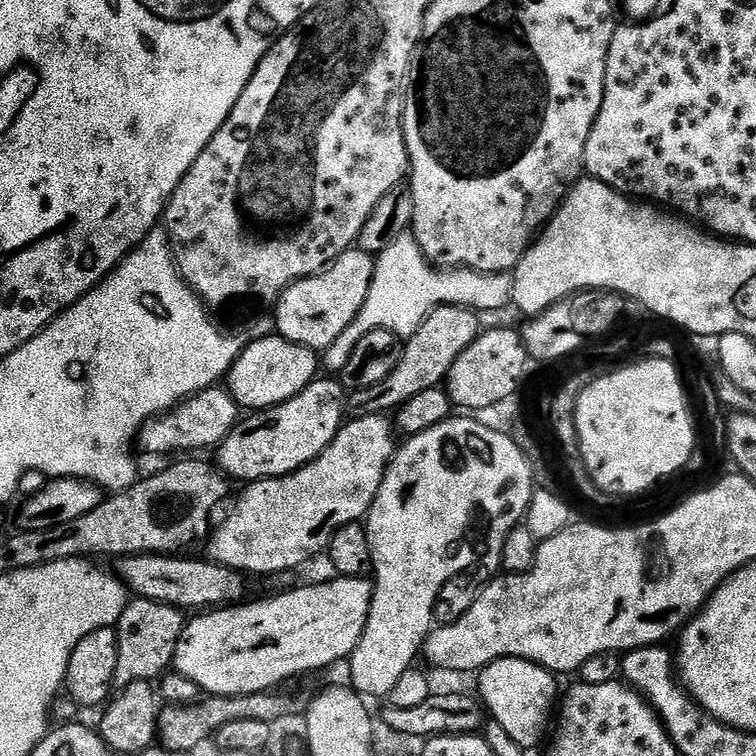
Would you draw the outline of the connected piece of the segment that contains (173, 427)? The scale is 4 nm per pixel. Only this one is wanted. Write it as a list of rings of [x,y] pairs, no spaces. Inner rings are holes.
[[[213,386],[204,388],[181,400],[175,407],[150,417],[140,425],[138,448],[144,452],[153,452],[156,456],[168,456],[171,452],[188,454],[191,448],[215,449],[228,436],[232,427],[238,423],[238,405],[229,394],[227,387]],[[140,438],[140,442],[139,442]]]

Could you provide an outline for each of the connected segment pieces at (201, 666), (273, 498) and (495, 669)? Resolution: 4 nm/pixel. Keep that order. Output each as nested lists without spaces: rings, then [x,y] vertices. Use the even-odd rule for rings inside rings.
[[[337,575],[336,580],[328,580],[325,584],[308,584],[305,588],[296,588],[293,592],[284,592],[281,596],[272,596],[269,600],[256,600],[253,604],[241,602],[231,606],[220,606],[215,610],[205,611],[203,614],[196,614],[193,620],[189,619],[180,631],[179,638],[176,639],[176,647],[173,650],[171,667],[180,672],[190,682],[194,682],[200,687],[201,693],[208,696],[249,696],[255,692],[267,692],[280,686],[283,680],[288,680],[291,676],[298,676],[302,672],[316,672],[319,668],[328,668],[331,664],[336,664],[339,660],[347,661],[356,644],[360,641],[360,635],[364,629],[364,623],[370,610],[372,601],[372,584],[367,579],[358,576]]]
[[[360,416],[357,420],[349,419],[347,423],[340,429],[340,433],[335,436],[332,441],[326,446],[320,456],[309,460],[297,470],[285,476],[272,476],[268,480],[254,480],[247,485],[248,488],[236,500],[236,505],[228,512],[228,517],[221,522],[220,525],[215,525],[214,531],[207,537],[206,545],[208,544],[207,559],[216,561],[217,564],[225,565],[228,568],[237,568],[240,572],[251,574],[257,572],[260,576],[268,576],[271,572],[284,572],[287,568],[296,568],[303,562],[307,556],[312,556],[316,551],[323,549],[327,545],[331,535],[336,529],[341,528],[343,524],[357,523],[361,518],[367,517],[368,509],[372,506],[372,499],[376,497],[376,492],[380,488],[380,480],[384,477],[384,470],[388,467],[388,461],[394,455],[394,443],[392,444],[392,436],[394,437],[394,428],[384,416]]]
[[[509,656],[490,662],[484,668],[479,669],[479,676],[481,696],[479,699],[487,715],[496,720],[498,726],[502,726],[502,730],[506,730],[506,734],[510,734],[510,738],[518,742],[520,748],[531,750],[540,736],[540,731],[544,728],[544,723],[548,720],[548,715],[550,715],[549,720],[553,715],[554,705],[558,700],[558,692],[556,696],[557,677],[542,665],[535,664],[533,660]]]

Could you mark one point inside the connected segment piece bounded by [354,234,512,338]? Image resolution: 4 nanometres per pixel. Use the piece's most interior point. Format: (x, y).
(406, 286)

